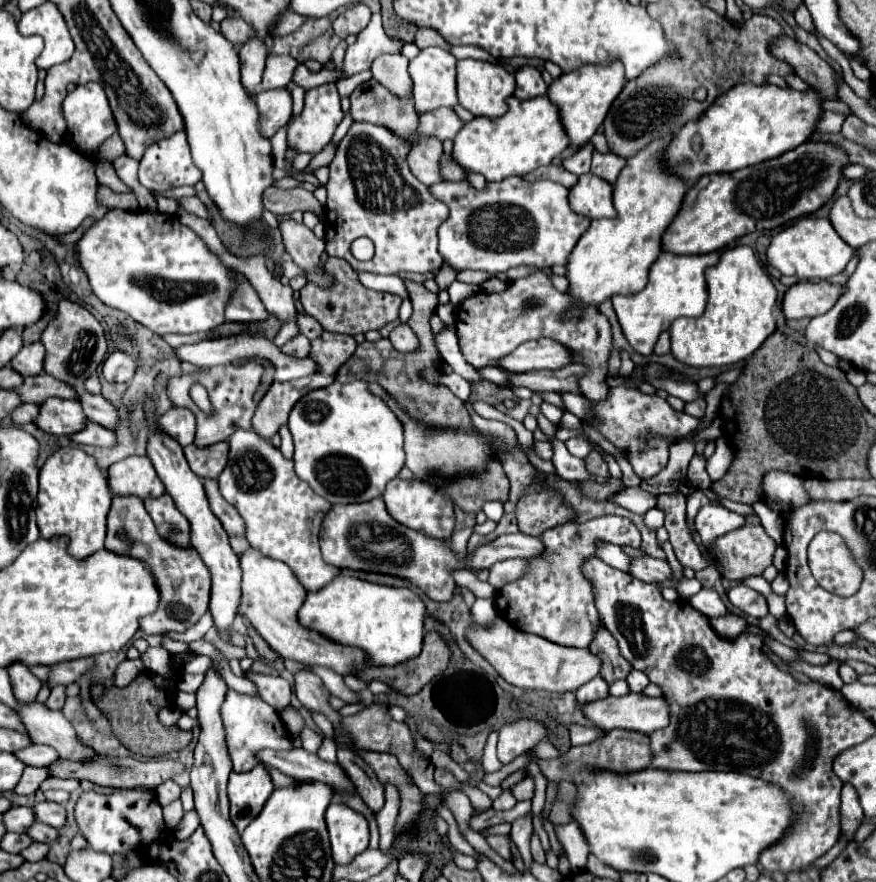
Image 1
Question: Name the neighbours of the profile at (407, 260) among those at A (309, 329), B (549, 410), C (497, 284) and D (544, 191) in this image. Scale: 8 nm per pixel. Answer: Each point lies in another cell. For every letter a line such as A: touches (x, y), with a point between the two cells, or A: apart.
A: apart
B: apart
C: apart
D: touches (441, 223)

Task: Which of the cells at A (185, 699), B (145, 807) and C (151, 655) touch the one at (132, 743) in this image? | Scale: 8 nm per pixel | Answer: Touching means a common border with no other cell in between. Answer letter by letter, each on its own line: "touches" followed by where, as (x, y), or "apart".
A: touches (173, 693)
B: apart
C: touches (162, 674)

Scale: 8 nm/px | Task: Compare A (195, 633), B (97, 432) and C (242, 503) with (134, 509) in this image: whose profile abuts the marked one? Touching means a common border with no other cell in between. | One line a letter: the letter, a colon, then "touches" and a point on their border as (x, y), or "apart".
A: touches (189, 627)
B: apart
C: apart

